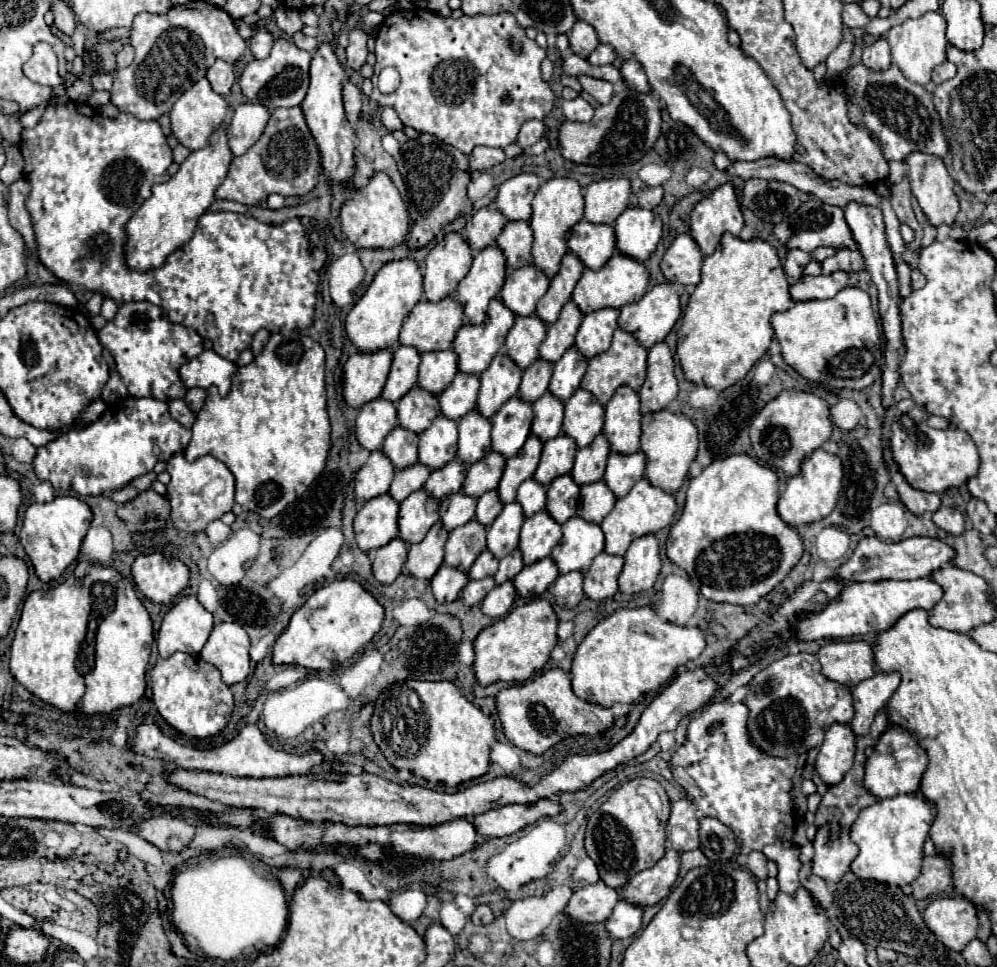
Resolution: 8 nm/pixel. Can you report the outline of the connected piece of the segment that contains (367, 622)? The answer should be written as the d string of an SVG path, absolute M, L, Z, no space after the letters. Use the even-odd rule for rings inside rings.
M333 581L317 589L305 605L291 615L287 629L275 641L271 659L275 665L301 665L313 671L331 669L351 659L379 633L383 615L383 607L357 581Z

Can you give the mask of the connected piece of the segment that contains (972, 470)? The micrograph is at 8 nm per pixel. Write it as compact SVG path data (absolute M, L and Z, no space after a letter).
M903 399L895 405L891 423L891 453L897 461L905 479L921 491L943 493L951 487L961 487L969 481L969 477L977 475L979 469L979 453L971 437L961 429L931 429L927 421L927 411L919 407L913 399Z

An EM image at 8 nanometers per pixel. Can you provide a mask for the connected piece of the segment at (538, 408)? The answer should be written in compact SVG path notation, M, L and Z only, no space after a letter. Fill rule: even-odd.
M549 391L543 393L543 397L539 397L533 403L533 427L531 433L537 435L543 443L557 437L561 433L561 425L563 425L563 403L553 397Z

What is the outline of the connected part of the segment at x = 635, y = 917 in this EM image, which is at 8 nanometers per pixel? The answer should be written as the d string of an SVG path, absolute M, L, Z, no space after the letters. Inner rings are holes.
M619 901L611 917L605 921L605 929L613 939L627 939L641 929L641 917L643 917L641 907L631 905L627 901Z

